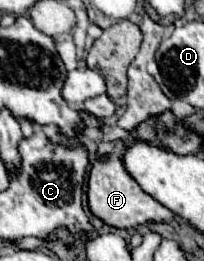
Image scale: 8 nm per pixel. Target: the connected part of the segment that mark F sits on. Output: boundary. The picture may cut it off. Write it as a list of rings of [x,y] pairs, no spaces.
[[[132,139],[100,143],[96,159],[90,169],[90,177],[88,177],[88,207],[90,207],[90,211],[100,221],[104,221],[106,225],[116,227],[116,229],[134,229],[148,221],[162,223],[162,221],[168,221],[174,217],[174,213],[170,209],[166,209],[156,199],[146,195],[138,187],[138,183],[126,173],[124,165],[122,165],[122,153],[130,141]]]

